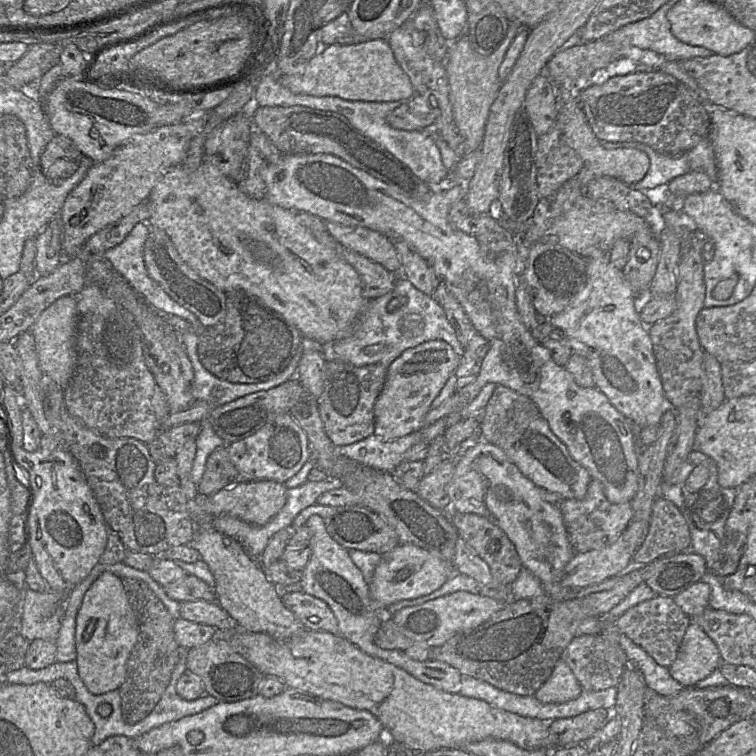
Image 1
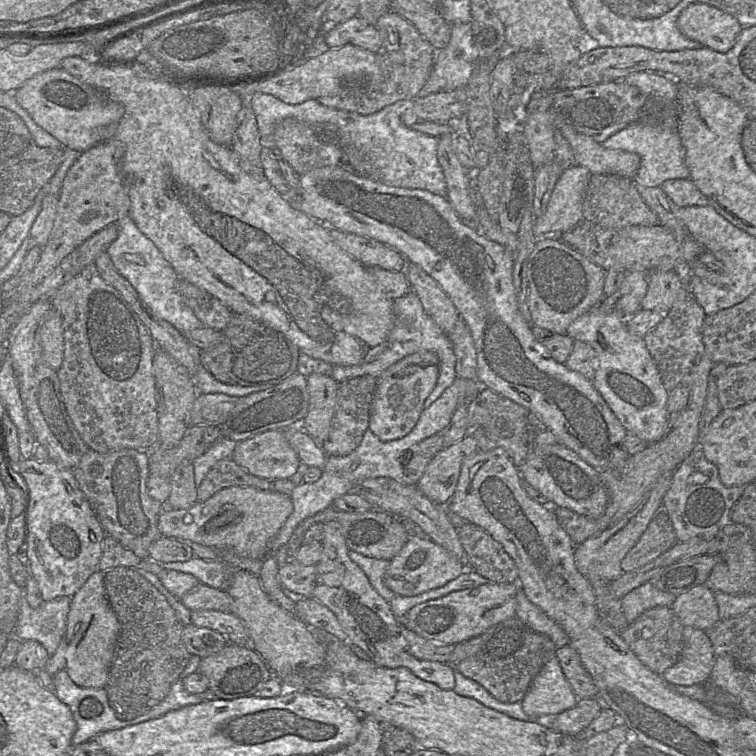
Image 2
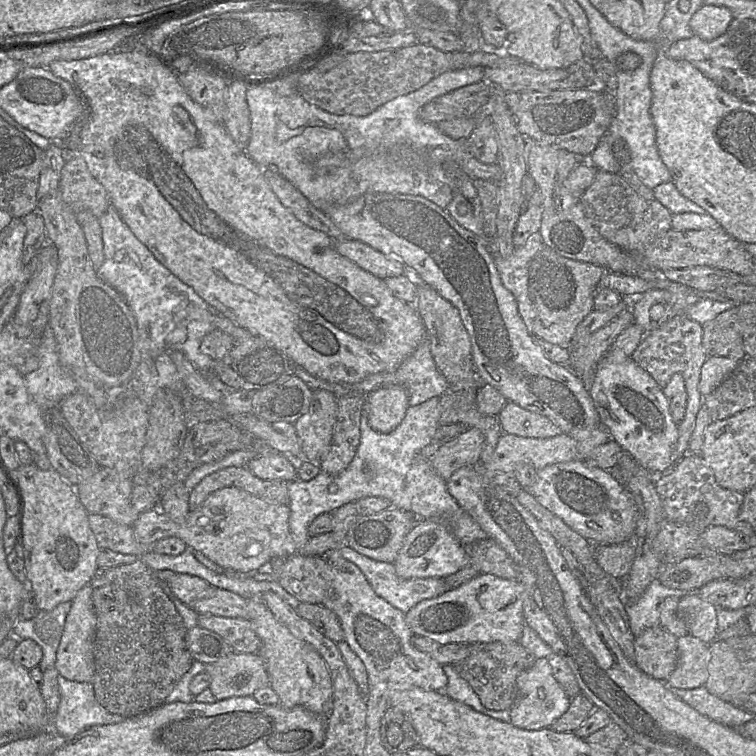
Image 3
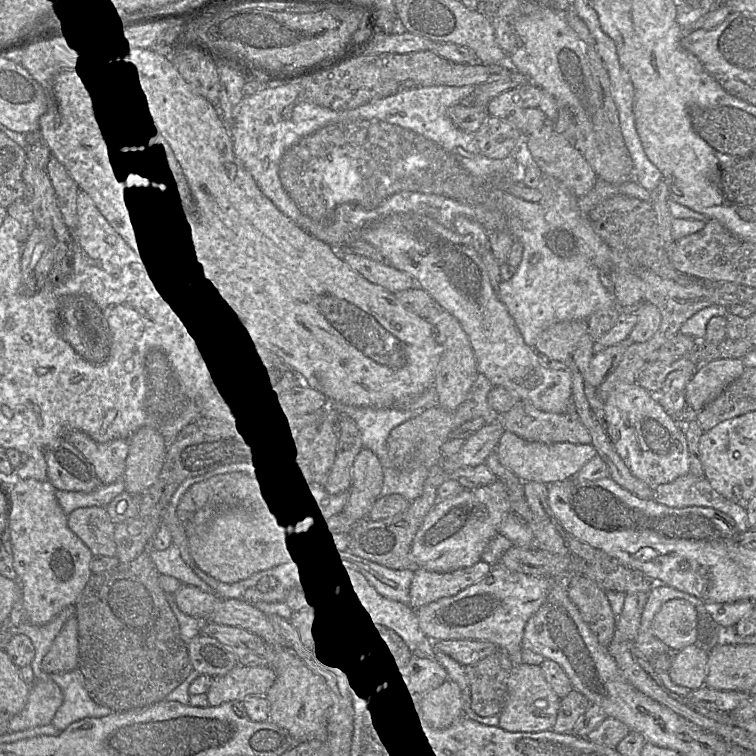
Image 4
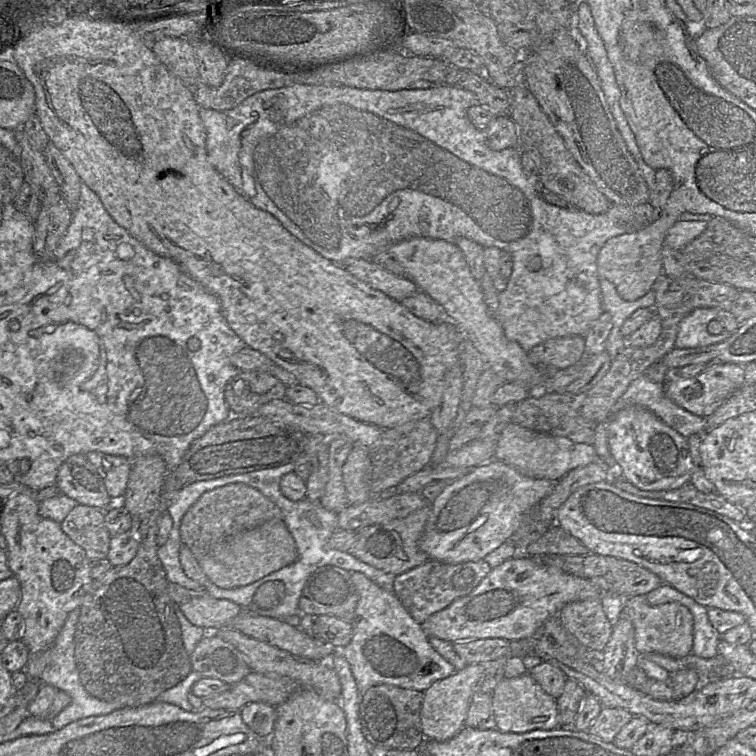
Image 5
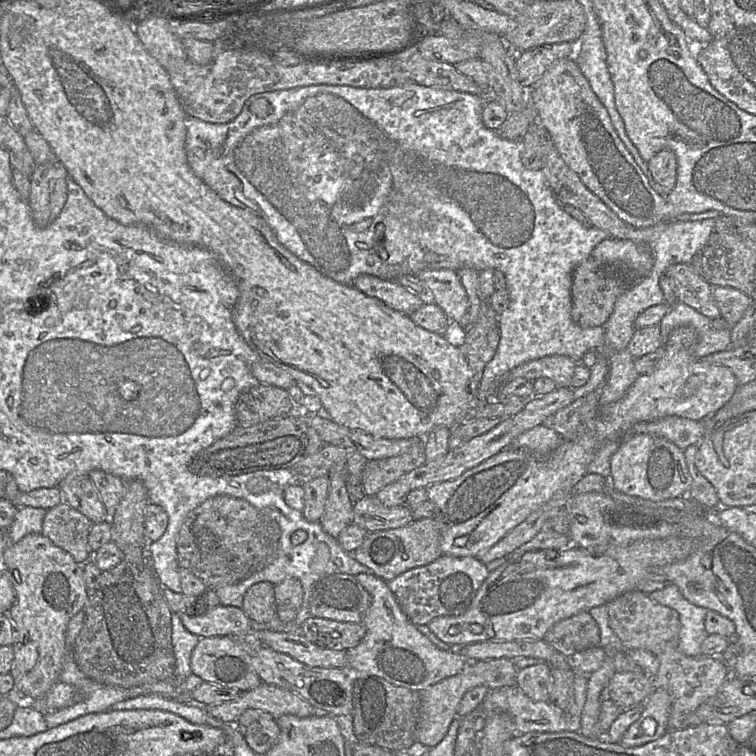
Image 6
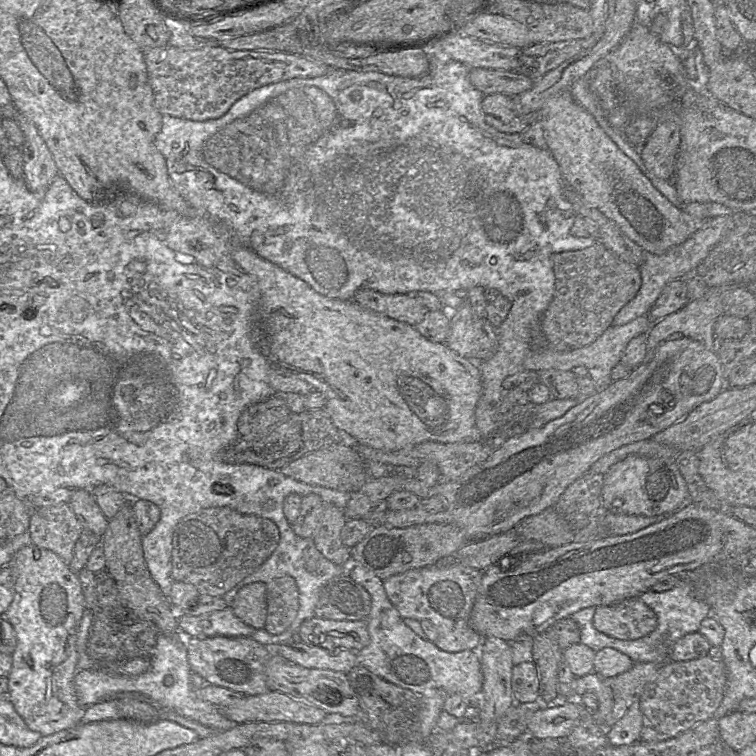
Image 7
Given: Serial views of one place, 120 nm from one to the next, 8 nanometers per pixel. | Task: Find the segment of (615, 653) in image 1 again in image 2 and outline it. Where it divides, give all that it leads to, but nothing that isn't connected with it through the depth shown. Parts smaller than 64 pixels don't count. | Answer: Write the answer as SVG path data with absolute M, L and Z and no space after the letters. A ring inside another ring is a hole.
M567 644L556 649L555 657L578 699L596 698L597 688L591 675L583 667L579 654Z

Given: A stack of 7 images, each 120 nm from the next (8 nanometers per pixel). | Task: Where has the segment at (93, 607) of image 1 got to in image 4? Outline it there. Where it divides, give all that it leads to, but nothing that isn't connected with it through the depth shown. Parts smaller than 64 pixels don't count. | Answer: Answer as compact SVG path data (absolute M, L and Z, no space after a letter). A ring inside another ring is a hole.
M72 615L62 626L41 663L46 674L66 673L78 667L78 623Z

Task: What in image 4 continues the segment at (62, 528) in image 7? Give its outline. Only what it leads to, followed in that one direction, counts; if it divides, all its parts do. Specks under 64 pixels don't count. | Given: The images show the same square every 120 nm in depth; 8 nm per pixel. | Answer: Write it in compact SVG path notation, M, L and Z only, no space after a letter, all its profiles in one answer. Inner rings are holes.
M89 506L78 508L69 514L67 519L69 529L90 549L93 555L116 556L114 541L116 524L112 522L106 507Z

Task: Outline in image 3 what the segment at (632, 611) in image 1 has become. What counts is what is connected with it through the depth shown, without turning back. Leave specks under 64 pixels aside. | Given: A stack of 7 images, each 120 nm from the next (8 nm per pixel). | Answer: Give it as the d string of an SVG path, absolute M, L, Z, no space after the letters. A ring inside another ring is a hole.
M660 626L647 628L634 638L634 664L646 675L660 681L667 681L677 665L677 638Z

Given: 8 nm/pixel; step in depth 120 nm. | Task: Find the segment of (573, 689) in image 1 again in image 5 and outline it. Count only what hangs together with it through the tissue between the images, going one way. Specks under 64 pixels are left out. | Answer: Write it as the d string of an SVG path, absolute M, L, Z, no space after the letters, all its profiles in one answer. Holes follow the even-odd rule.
M526 672L514 678L504 678L492 692L492 717L496 728L506 733L532 730L552 730L559 726L556 699L547 694Z

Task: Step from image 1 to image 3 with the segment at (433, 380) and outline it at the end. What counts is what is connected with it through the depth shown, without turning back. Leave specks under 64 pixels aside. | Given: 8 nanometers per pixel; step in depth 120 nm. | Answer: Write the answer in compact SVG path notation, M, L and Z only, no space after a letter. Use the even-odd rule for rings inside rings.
M400 385L383 387L366 396L368 424L379 433L394 431L409 407L408 392Z

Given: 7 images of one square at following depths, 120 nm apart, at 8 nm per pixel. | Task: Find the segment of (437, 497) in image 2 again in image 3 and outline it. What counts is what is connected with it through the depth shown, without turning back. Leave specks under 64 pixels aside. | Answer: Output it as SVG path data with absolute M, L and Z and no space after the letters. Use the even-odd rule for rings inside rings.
M466 428L459 436L440 446L431 459L434 471L445 481L454 472L478 463L484 436L477 428Z

